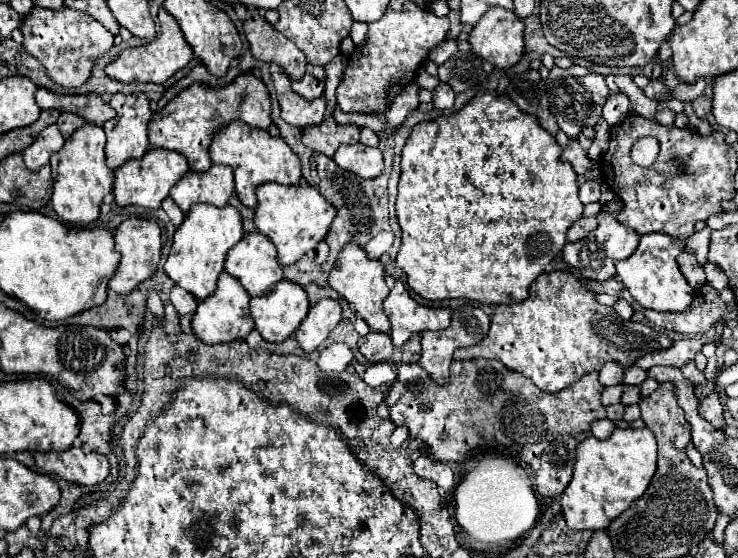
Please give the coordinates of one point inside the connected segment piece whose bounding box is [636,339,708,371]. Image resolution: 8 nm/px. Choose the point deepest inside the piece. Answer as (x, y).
(683, 351)

